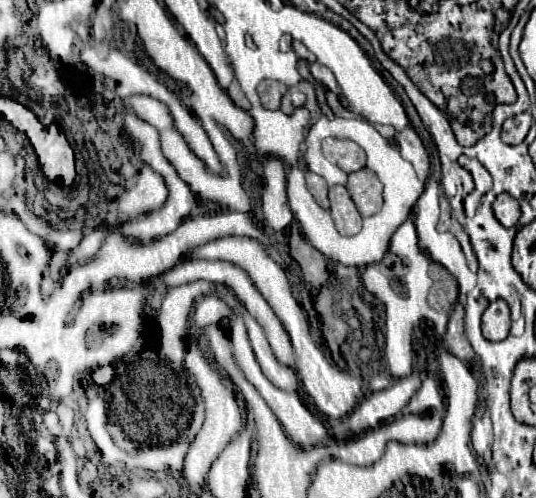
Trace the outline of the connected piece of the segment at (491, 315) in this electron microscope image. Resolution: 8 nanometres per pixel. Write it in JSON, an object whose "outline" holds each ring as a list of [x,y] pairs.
{"outline":[[[504,299],[492,301],[482,315],[482,333],[490,341],[502,341],[510,333],[510,307]]]}

